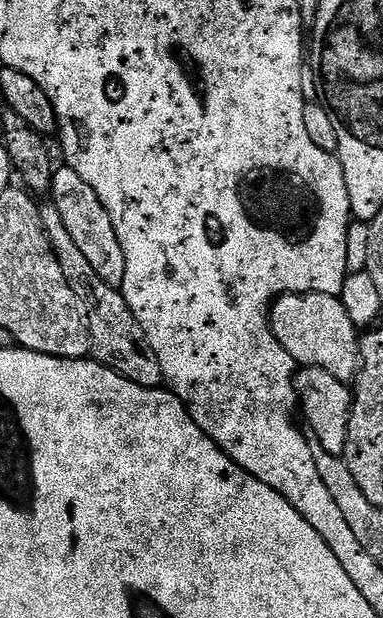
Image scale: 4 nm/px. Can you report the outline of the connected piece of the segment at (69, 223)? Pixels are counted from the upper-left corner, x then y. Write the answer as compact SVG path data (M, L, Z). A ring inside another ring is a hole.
M65 164L54 171L54 179L48 191L56 212L60 212L60 220L64 220L64 228L68 228L72 241L78 245L80 252L92 264L92 269L104 284L115 288L121 287L124 280L124 248L120 248L120 240L116 240L116 228L112 228L112 216L108 216L108 208L100 204L100 196L92 192L92 188L79 176L73 168Z

